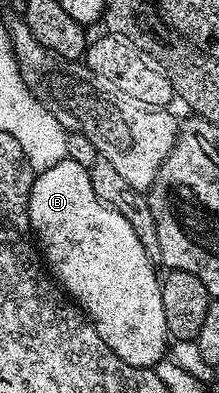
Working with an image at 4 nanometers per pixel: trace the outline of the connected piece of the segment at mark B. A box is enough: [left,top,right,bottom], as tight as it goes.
[29,159,168,369]

